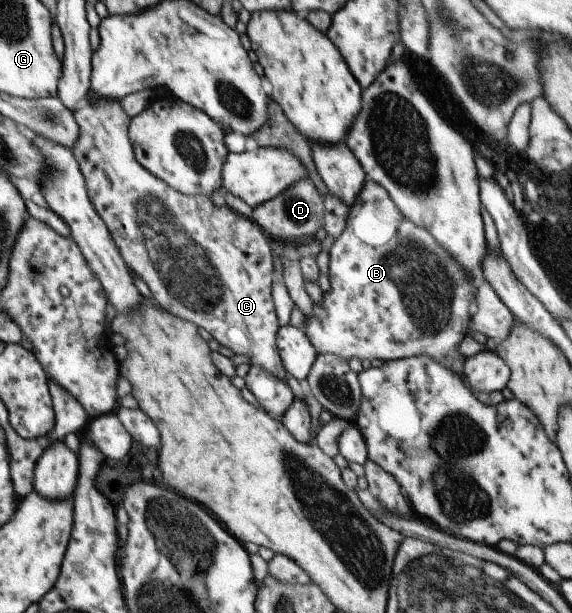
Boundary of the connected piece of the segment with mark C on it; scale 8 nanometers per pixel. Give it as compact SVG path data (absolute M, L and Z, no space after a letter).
M87 99L74 112L74 117L76 118L76 123L78 123L79 133L78 139L71 149L72 153L78 162L80 171L82 171L90 201L92 201L92 205L94 206L96 213L100 216L100 219L106 224L128 269L130 269L136 277L140 277L146 282L152 292L152 297L154 297L157 303L161 307L164 307L166 311L172 313L172 315L176 315L176 317L180 317L180 319L194 323L196 327L206 329L220 345L232 349L235 354L242 354L246 355L246 357L250 357L252 365L256 365L256 367L260 367L260 369L272 373L272 375L278 377L278 379L286 380L287 371L284 369L284 365L282 365L282 360L280 359L280 354L278 353L276 345L276 336L280 325L278 323L278 317L276 315L271 293L274 268L270 244L273 241L270 237L268 237L263 229L251 218L236 213L236 211L228 205L215 205L211 200L210 195L184 195L183 193L180 193L180 191L172 189L170 185L164 183L161 179L154 177L147 169L144 169L134 155L133 147L129 139L131 117L128 117L128 113L124 111L120 99L118 99L118 101L110 101L110 99L96 99L96 101L90 101L90 99Z

